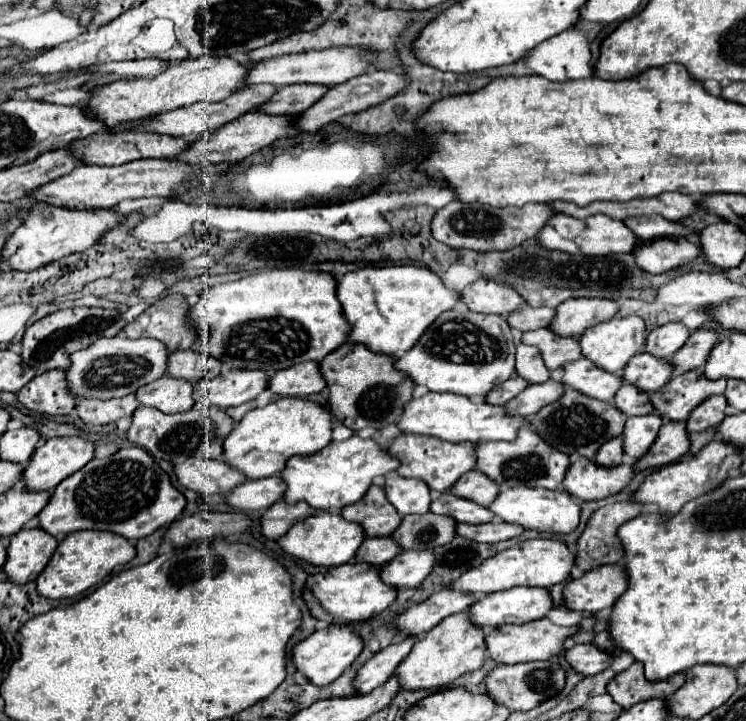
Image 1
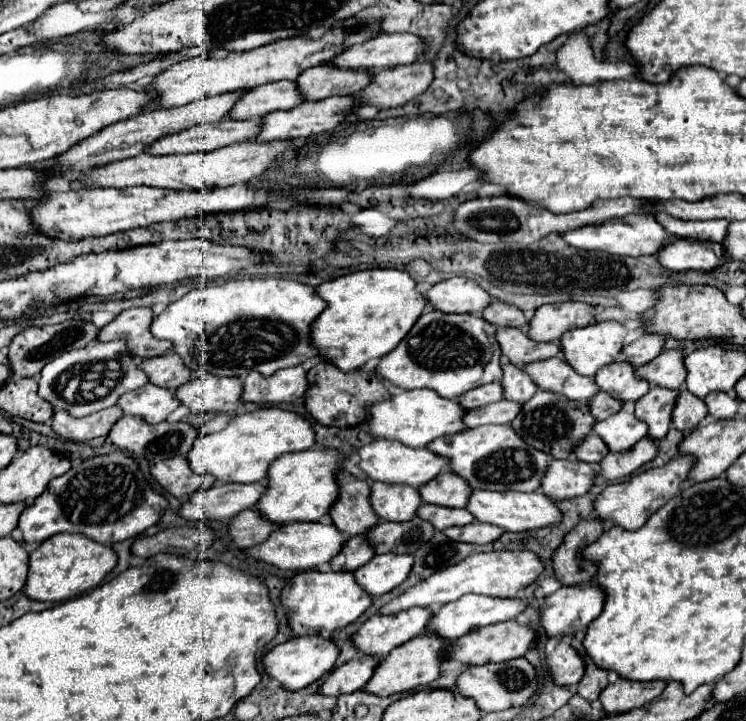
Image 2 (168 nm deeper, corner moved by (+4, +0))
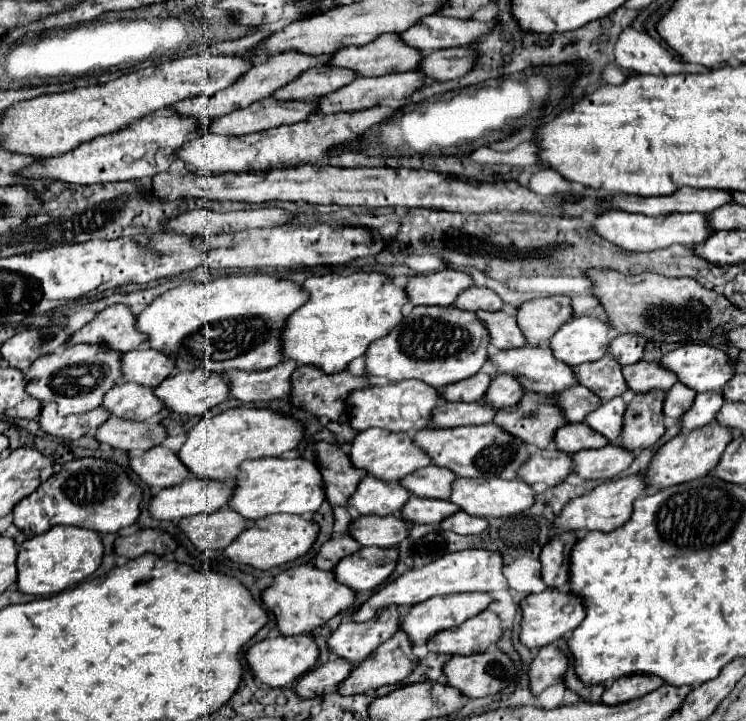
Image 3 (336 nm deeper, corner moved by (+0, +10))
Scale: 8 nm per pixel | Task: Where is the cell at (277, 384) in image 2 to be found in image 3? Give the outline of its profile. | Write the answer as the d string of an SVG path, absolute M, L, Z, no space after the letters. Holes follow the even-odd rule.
M287 359L281 361L281 365L275 365L273 369L229 371L229 373L221 373L221 377L225 377L231 385L231 397L243 403L273 401L273 399L289 397L289 383L295 367L297 363Z

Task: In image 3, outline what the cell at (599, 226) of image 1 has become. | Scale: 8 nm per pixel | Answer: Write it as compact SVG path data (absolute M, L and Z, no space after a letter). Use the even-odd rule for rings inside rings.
M609 211L603 213L601 217L595 217L591 229L627 251L655 251L655 249L671 247L675 243L691 247L705 241L713 233L707 215L703 213L687 213L687 215L671 213L667 217L647 217L639 213L627 213L627 211Z

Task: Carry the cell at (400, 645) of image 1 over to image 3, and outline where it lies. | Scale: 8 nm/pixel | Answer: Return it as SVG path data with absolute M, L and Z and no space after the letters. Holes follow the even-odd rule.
M329 659L325 665L315 667L309 673L305 673L297 681L295 693L305 699L333 693L337 689L337 685L351 673L351 669L353 669L353 663L349 663L349 661Z

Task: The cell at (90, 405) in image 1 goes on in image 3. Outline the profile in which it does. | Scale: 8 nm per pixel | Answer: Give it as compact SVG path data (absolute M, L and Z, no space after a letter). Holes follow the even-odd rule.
M45 403L41 407L37 421L39 421L39 427L43 433L47 433L51 437L73 441L83 435L91 435L91 429L95 431L105 419L109 419L109 413L103 407L91 409L89 413L81 413L81 415L61 417L55 413L51 403Z

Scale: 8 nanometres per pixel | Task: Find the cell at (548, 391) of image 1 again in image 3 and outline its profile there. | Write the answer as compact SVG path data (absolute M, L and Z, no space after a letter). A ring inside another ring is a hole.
M441 401L437 409L433 409L433 425L439 429L449 429L449 427L461 427L461 425L483 425L493 421L495 411L481 401L475 403L451 403L451 401Z

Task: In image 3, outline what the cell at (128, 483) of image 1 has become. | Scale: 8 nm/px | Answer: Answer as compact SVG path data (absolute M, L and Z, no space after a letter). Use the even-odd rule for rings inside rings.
M75 459L61 467L59 473L39 485L29 497L13 507L13 525L25 535L41 535L55 525L75 525L93 529L97 533L117 533L137 521L141 491L135 487L127 473L105 459Z

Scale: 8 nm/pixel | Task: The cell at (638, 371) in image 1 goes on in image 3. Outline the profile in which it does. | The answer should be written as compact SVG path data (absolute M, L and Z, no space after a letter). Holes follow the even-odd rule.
M605 355L599 361L575 365L573 373L579 385L585 385L589 391L593 391L603 401L609 401L617 395L627 393L625 379L621 375L621 365L611 355Z

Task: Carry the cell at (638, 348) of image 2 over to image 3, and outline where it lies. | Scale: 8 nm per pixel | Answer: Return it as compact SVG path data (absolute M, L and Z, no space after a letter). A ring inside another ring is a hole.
M617 335L611 339L607 353L613 355L621 365L631 365L641 359L643 345L639 343L637 335Z

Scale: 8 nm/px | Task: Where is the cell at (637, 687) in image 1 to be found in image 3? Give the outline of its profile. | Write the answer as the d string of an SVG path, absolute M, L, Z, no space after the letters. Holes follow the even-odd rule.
M629 675L613 681L605 693L603 693L603 703L605 705L617 705L625 703L631 699L639 699L657 687L661 687L663 681L659 677L649 677L649 675Z

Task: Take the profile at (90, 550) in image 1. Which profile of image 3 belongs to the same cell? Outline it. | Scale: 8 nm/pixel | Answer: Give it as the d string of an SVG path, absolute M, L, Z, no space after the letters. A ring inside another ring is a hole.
M57 525L43 535L31 537L21 543L17 555L17 581L15 587L27 595L55 595L61 593L83 579L87 579L99 565L103 557L103 545L95 531L83 527Z

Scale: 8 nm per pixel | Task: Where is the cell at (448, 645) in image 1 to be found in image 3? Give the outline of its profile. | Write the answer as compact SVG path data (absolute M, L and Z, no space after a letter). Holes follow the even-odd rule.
M403 631L395 633L389 641L385 641L385 645L379 645L365 661L361 661L359 665L353 667L353 671L349 673L349 677L339 685L337 693L345 693L345 695L355 695L355 693L369 693L375 691L383 685L395 685L401 683L417 665L417 657L411 651L411 643L407 639L407 635Z

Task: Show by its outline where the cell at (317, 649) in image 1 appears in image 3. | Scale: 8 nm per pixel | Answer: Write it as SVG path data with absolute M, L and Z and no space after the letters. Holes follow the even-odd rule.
M279 635L275 639L265 639L255 645L251 645L245 653L245 661L251 667L251 673L255 679L259 679L267 687L283 687L287 683L297 681L303 673L307 673L319 657L319 649L309 635L295 635L295 637L285 637Z

